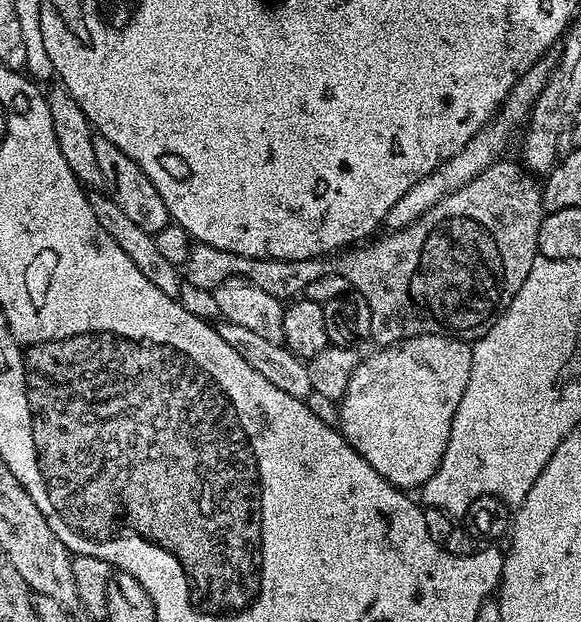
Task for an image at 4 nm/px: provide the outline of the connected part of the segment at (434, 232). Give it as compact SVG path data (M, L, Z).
M498 161L487 169L483 169L483 173L479 173L479 177L475 177L467 185L463 185L463 189L459 189L450 195L445 195L443 201L436 203L430 211L423 213L423 217L419 217L415 223L407 225L401 231L389 231L385 233L382 239L374 238L372 241L366 242L356 249L342 250L340 253L334 254L332 258L322 257L320 259L304 259L303 261L248 259L239 253L231 253L223 249L215 249L206 243L194 242L189 248L189 256L183 268L184 282L213 293L216 292L219 285L223 285L223 281L227 281L228 279L248 279L251 285L263 289L263 293L271 293L271 297L282 301L292 301L305 292L307 285L311 285L311 281L315 281L324 275L338 275L339 277L347 277L350 288L357 291L363 297L367 297L367 305L371 305L371 333L369 334L369 339L372 342L377 342L376 346L378 348L392 347L395 343L402 343L404 339L414 339L420 335L450 335L456 339L476 341L479 337L483 337L487 333L487 329L491 324L496 323L497 319L507 309L507 305L511 305L515 293L519 293L519 285L523 285L523 281L527 281L527 273L531 273L531 265L535 262L539 254L537 250L537 234L539 233L539 225L543 218L541 187L538 184L528 183L521 176L523 167L520 162L505 162Z

